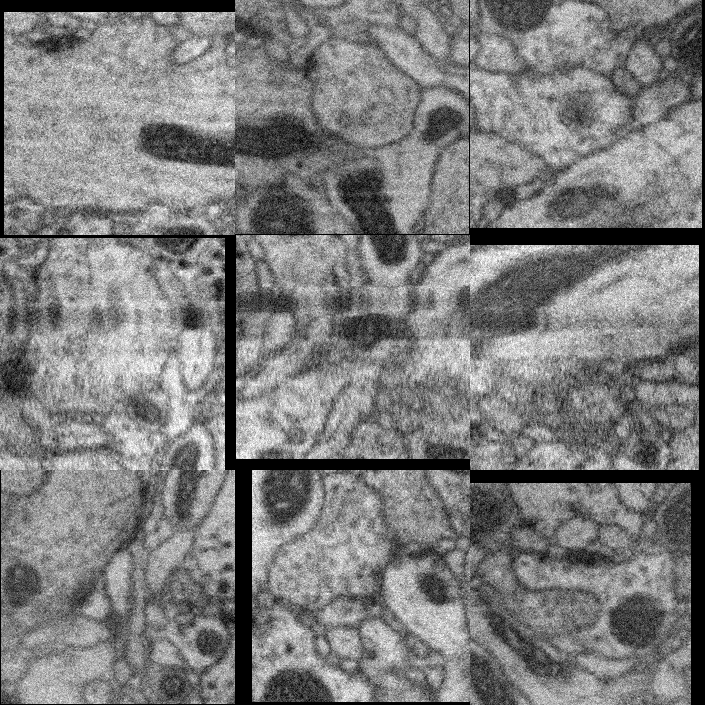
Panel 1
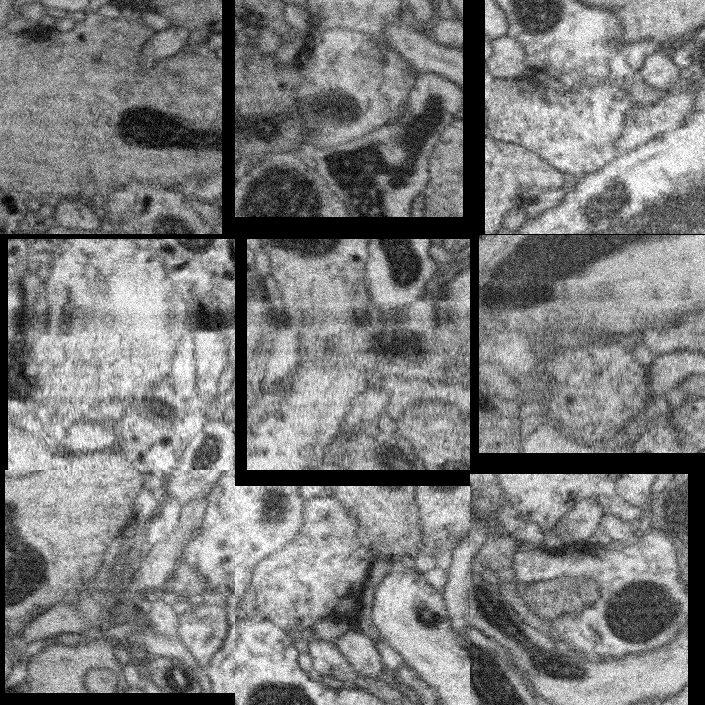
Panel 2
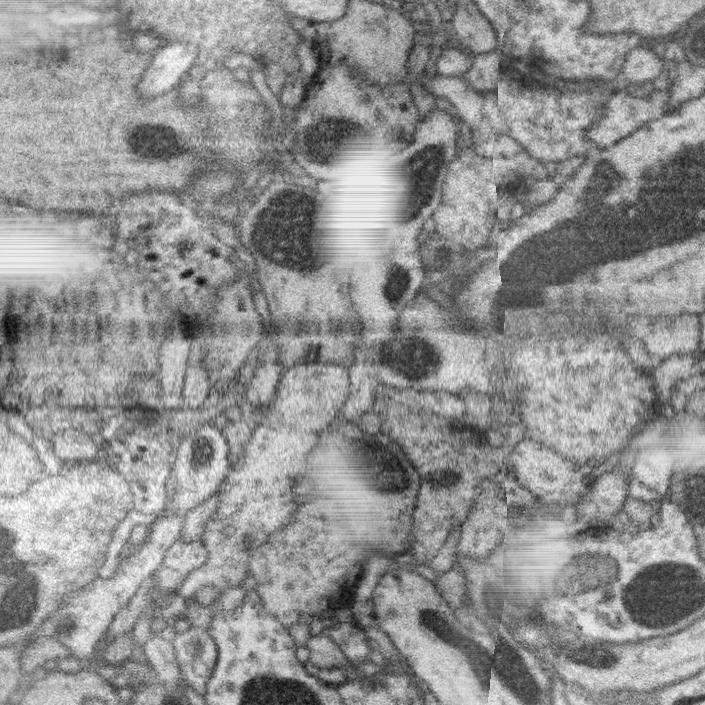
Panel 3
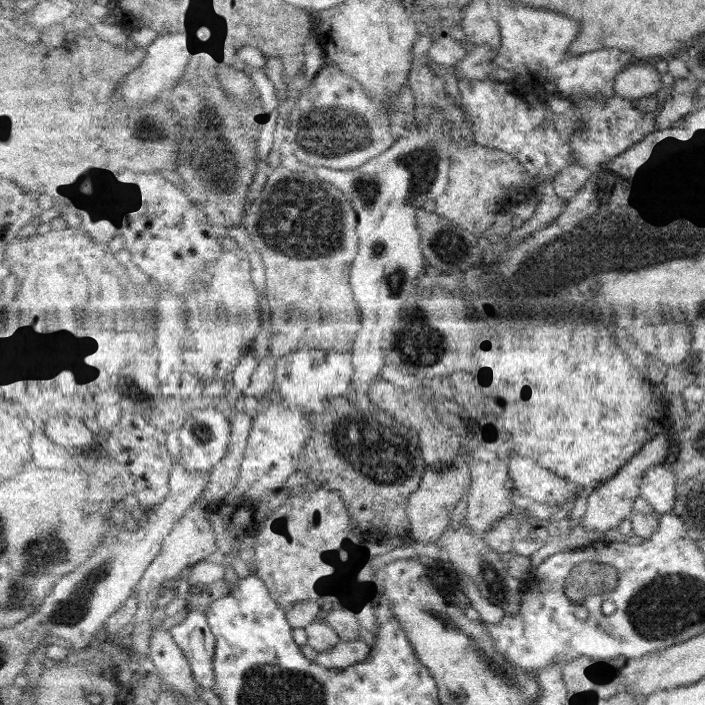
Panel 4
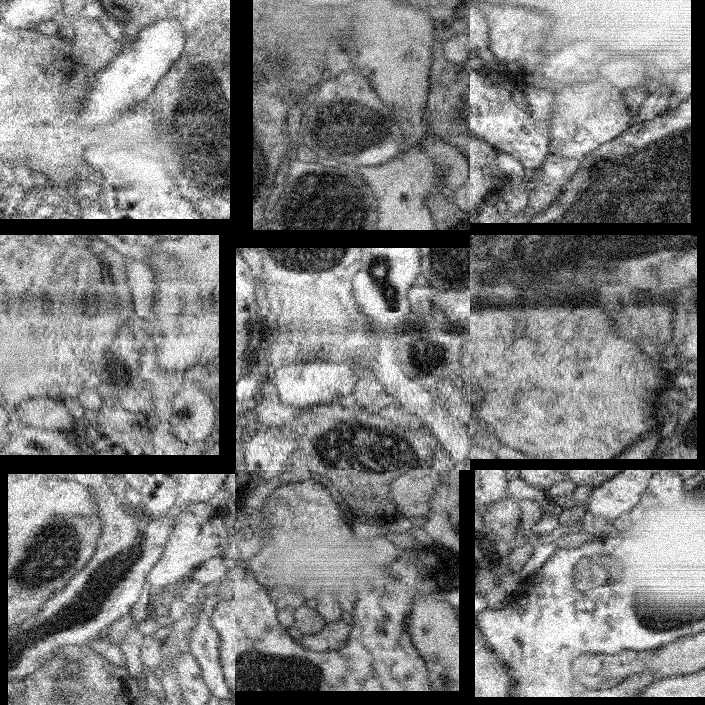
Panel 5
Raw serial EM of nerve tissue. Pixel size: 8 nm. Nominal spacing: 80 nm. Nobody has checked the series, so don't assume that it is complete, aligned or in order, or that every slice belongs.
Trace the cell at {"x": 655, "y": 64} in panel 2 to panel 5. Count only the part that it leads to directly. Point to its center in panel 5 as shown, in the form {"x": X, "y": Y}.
{"x": 625, "y": 73}

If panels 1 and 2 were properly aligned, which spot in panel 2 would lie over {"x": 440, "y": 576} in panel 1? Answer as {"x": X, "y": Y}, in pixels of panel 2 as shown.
{"x": 424, "y": 595}

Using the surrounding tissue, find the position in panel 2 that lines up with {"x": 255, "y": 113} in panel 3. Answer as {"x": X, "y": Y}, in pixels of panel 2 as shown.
{"x": 248, "y": 83}

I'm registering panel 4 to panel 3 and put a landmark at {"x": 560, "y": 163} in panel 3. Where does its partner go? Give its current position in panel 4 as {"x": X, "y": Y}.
{"x": 559, "y": 175}

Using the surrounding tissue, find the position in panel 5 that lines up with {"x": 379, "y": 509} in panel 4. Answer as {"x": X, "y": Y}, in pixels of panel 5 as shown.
{"x": 368, "y": 494}

